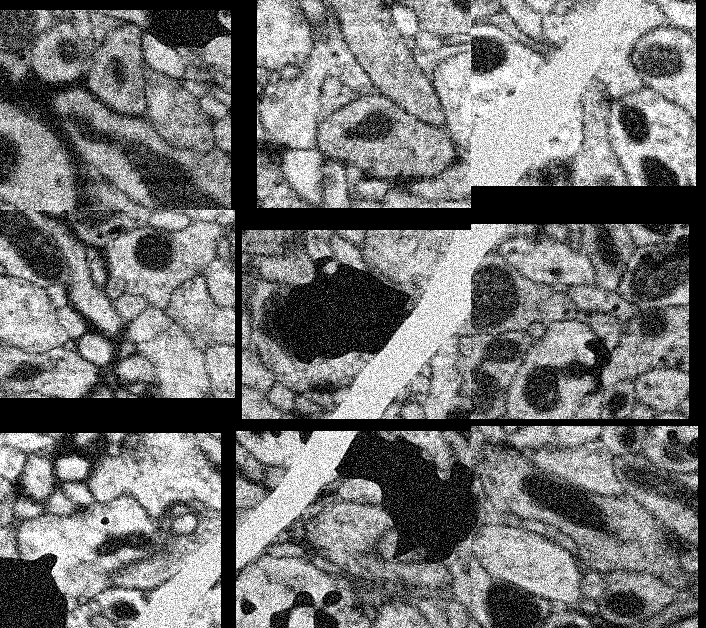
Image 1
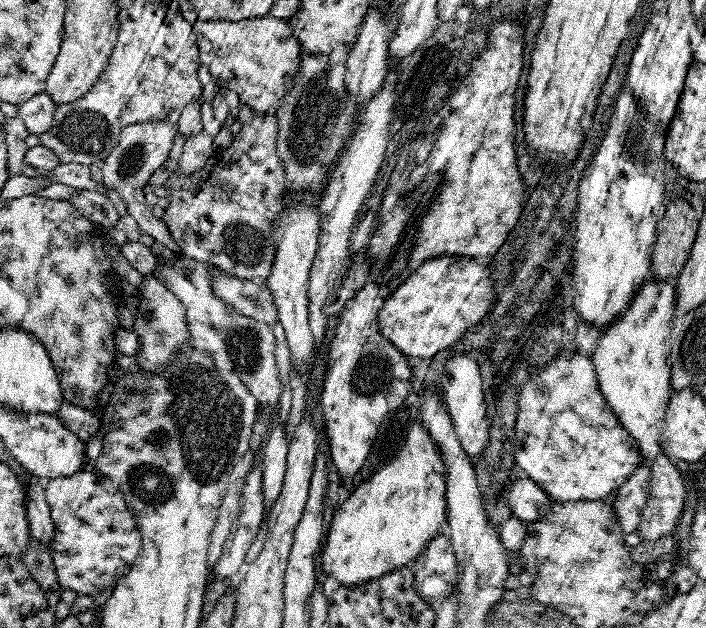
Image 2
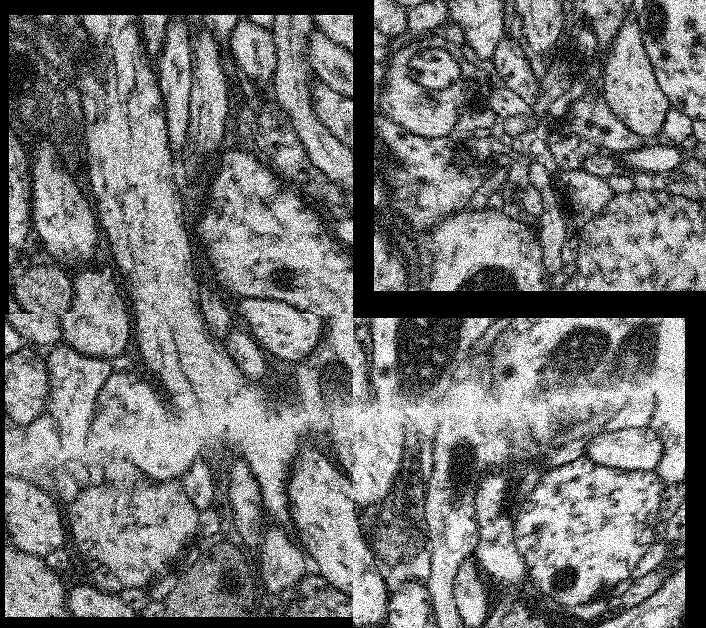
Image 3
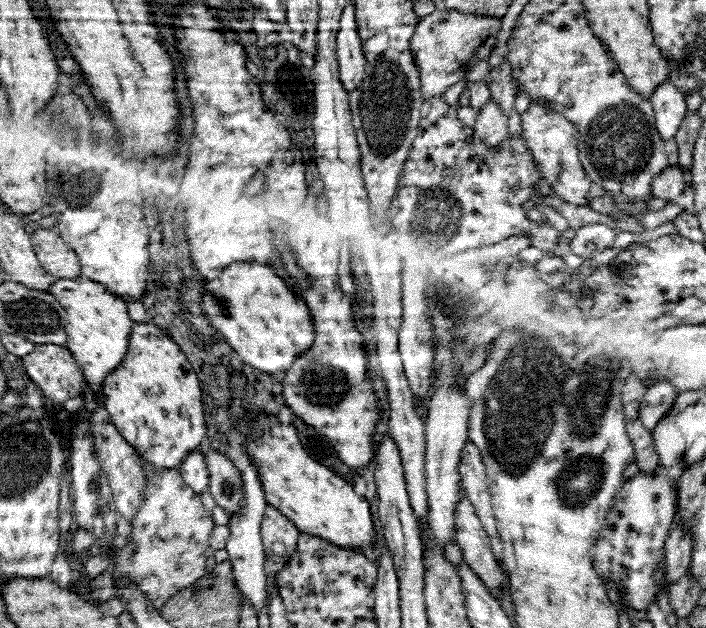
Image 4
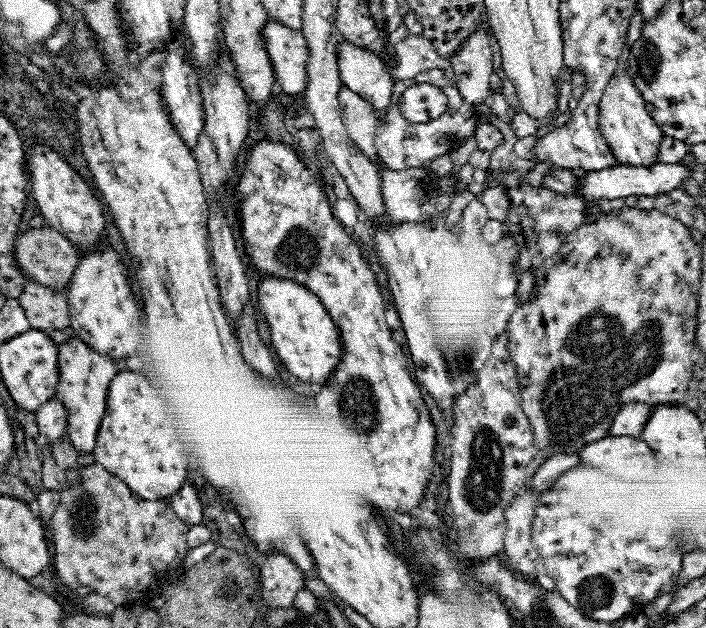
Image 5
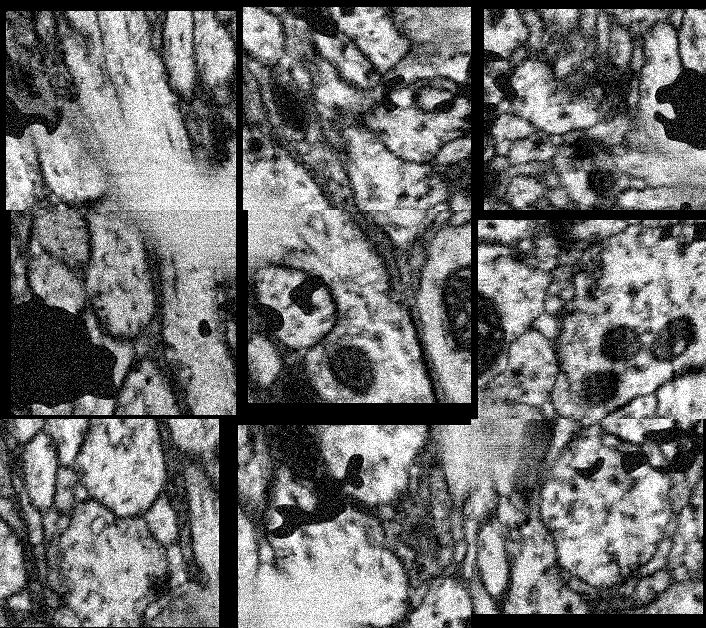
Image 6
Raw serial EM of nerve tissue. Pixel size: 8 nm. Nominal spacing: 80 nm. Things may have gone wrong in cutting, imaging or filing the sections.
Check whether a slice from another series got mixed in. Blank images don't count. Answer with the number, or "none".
1

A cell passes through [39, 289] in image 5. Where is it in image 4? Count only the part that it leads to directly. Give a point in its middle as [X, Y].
[14, 249]

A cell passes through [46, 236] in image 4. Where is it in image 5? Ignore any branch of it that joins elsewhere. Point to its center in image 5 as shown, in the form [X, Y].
[47, 257]

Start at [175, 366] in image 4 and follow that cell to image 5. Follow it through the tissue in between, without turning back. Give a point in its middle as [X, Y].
[139, 439]

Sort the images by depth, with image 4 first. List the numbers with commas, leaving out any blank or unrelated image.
4, 2, 6, 3, 5

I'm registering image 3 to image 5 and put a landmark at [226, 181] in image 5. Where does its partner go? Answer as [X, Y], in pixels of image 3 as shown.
[203, 217]

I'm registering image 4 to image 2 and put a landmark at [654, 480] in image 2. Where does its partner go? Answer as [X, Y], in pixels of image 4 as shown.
[93, 430]

